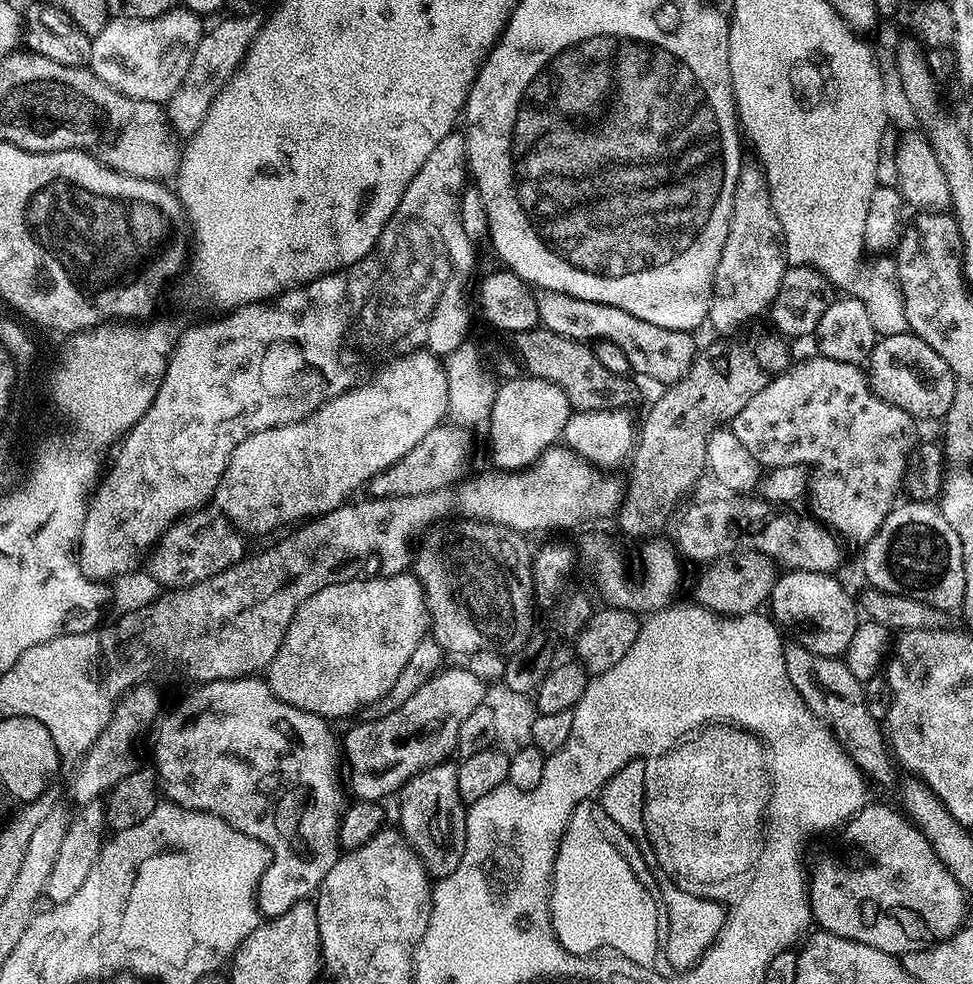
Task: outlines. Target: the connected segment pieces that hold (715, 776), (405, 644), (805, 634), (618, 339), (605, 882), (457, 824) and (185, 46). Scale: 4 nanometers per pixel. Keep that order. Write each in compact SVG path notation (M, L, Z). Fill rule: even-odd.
M716 722L711 726L704 726L695 734L689 735L680 741L675 748L663 752L661 756L653 756L646 763L646 782L644 783L644 834L646 844L652 847L656 855L656 864L664 871L663 875L673 880L679 888L695 890L701 897L716 898L727 884L735 880L743 881L756 867L756 860L760 856L762 843L762 829L768 810L770 795L770 773L766 763L766 748L759 736L737 728L728 722Z
M376 574L373 580L364 579L344 580L340 584L326 586L318 590L318 594L310 594L310 598L298 606L282 644L278 646L277 654L268 663L264 674L267 687L279 703L335 720L355 711L357 713L364 706L382 698L382 694L394 686L398 674L402 674L402 666L410 662L414 646L425 639L430 628L424 591L412 574Z
M784 570L777 575L776 585L772 588L770 597L770 605L772 604L772 612L770 616L773 621L785 633L788 632L795 643L806 646L806 650L814 650L814 654L822 654L829 658L843 657L850 646L850 638L854 638L854 630L858 623L856 617L856 608L858 612L858 604L852 601L852 596L836 581L835 575L827 572L807 572L806 570Z
M536 288L535 293L538 318L543 327L567 340L612 342L614 346L618 346L618 350L622 350L622 354L626 354L633 373L641 372L642 375L657 380L660 386L671 386L681 379L698 351L698 345L692 341L692 332L654 326L654 322L642 322L642 318L634 318L634 314L618 310L618 306L574 298L558 290Z
M599 799L583 800L578 802L578 806L574 806L574 810L568 819L566 830L562 834L559 844L556 845L556 861L554 862L554 870L552 871L552 883L550 885L550 895L548 898L548 915L552 917L552 929L558 938L558 942L567 952L575 956L586 956L589 954L599 953L601 950L611 950L622 954L626 958L630 958L630 962L641 964L643 968L652 968L655 965L657 956L662 952L662 916L658 911L658 900L650 889L644 885L644 880L640 877L640 852L637 841L626 833L611 820L606 814L606 810L602 810Z
M443 762L414 774L398 793L400 799L399 831L420 856L429 877L443 878L458 870L466 846L466 802L458 794L456 764Z
M174 6L158 18L112 18L97 36L91 37L92 49L87 63L106 86L139 100L167 102L178 90L190 58L202 35L201 17L188 8Z

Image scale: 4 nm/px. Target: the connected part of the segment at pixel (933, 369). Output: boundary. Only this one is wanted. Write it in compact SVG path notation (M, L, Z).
M907 330L896 332L893 336L881 335L877 339L866 361L866 375L868 383L872 385L872 391L878 393L885 404L898 406L917 418L923 418L923 416L947 417L956 397L956 373L929 344L922 342L922 338L913 336Z

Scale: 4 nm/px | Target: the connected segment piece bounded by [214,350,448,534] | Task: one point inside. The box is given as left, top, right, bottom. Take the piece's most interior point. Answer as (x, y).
(299, 471)

